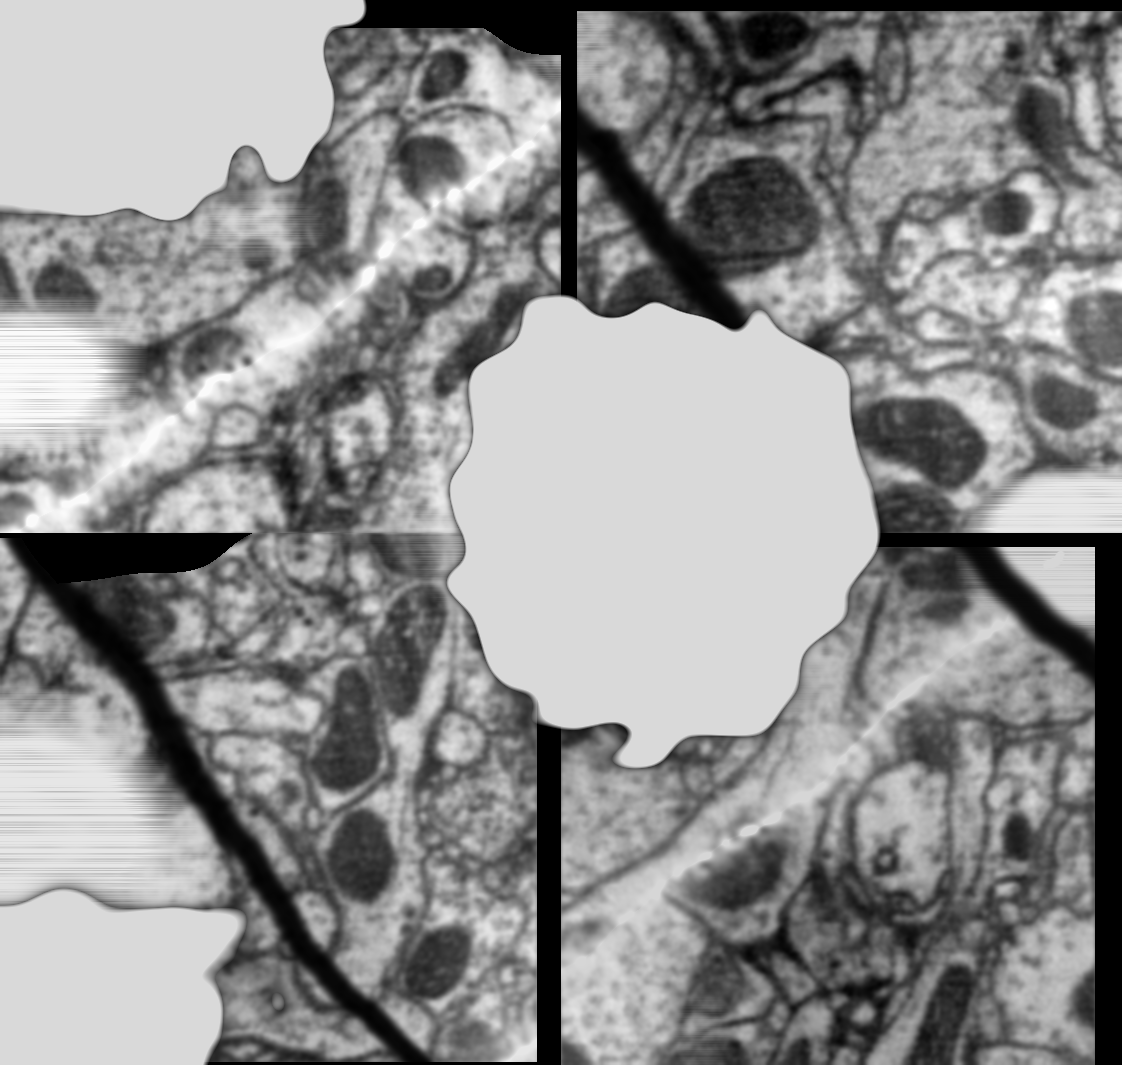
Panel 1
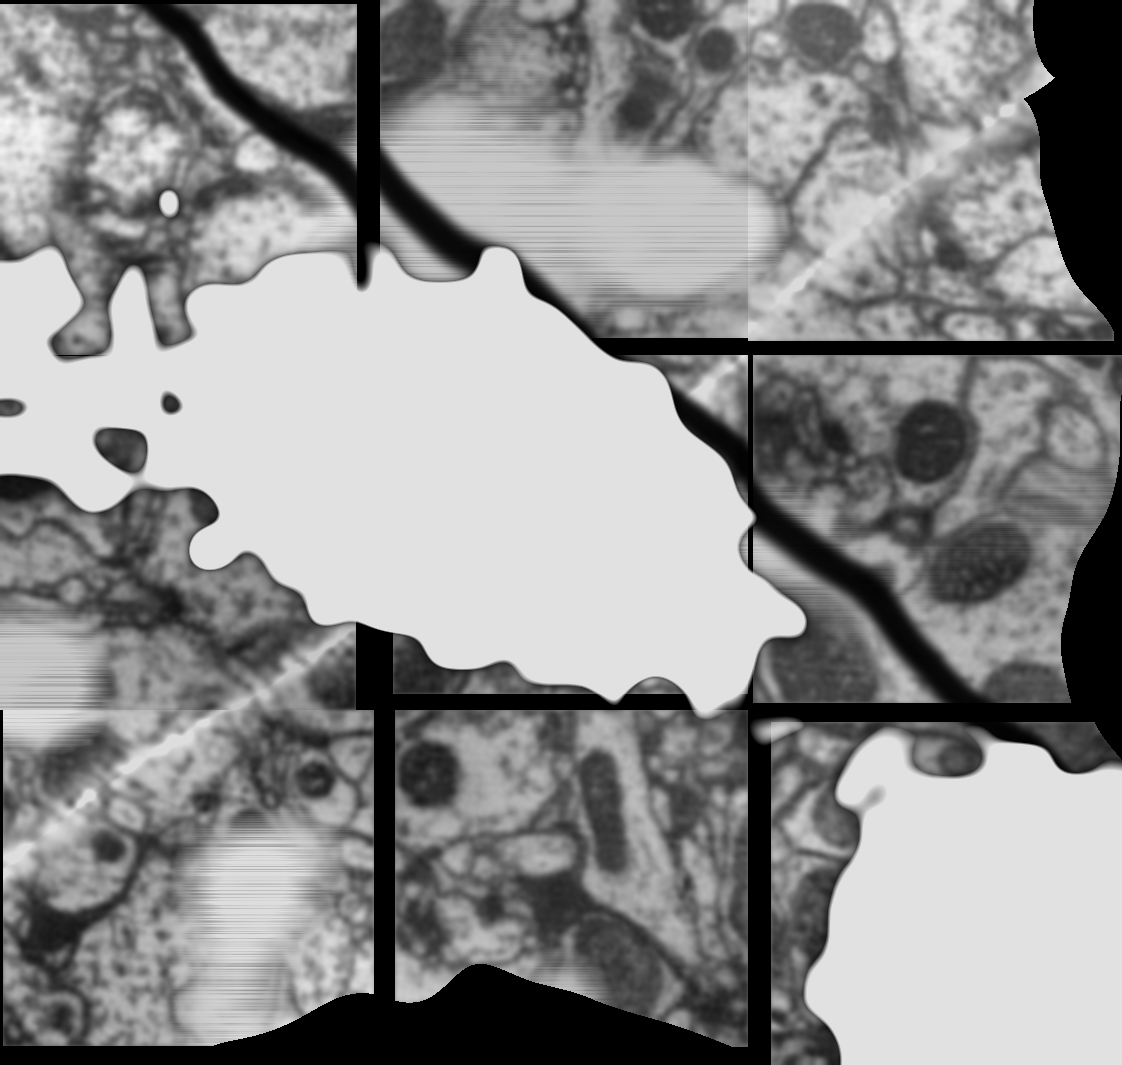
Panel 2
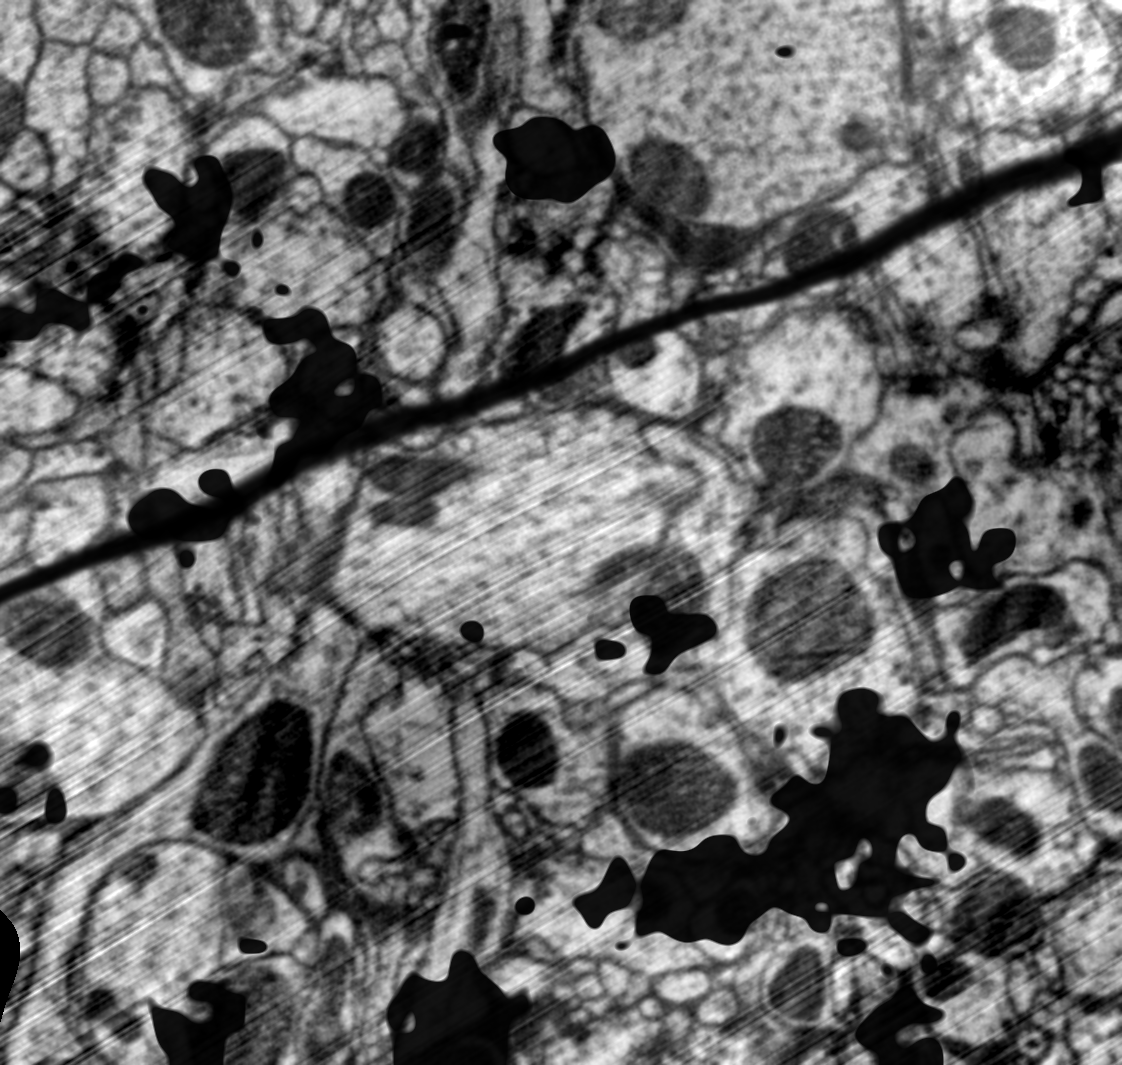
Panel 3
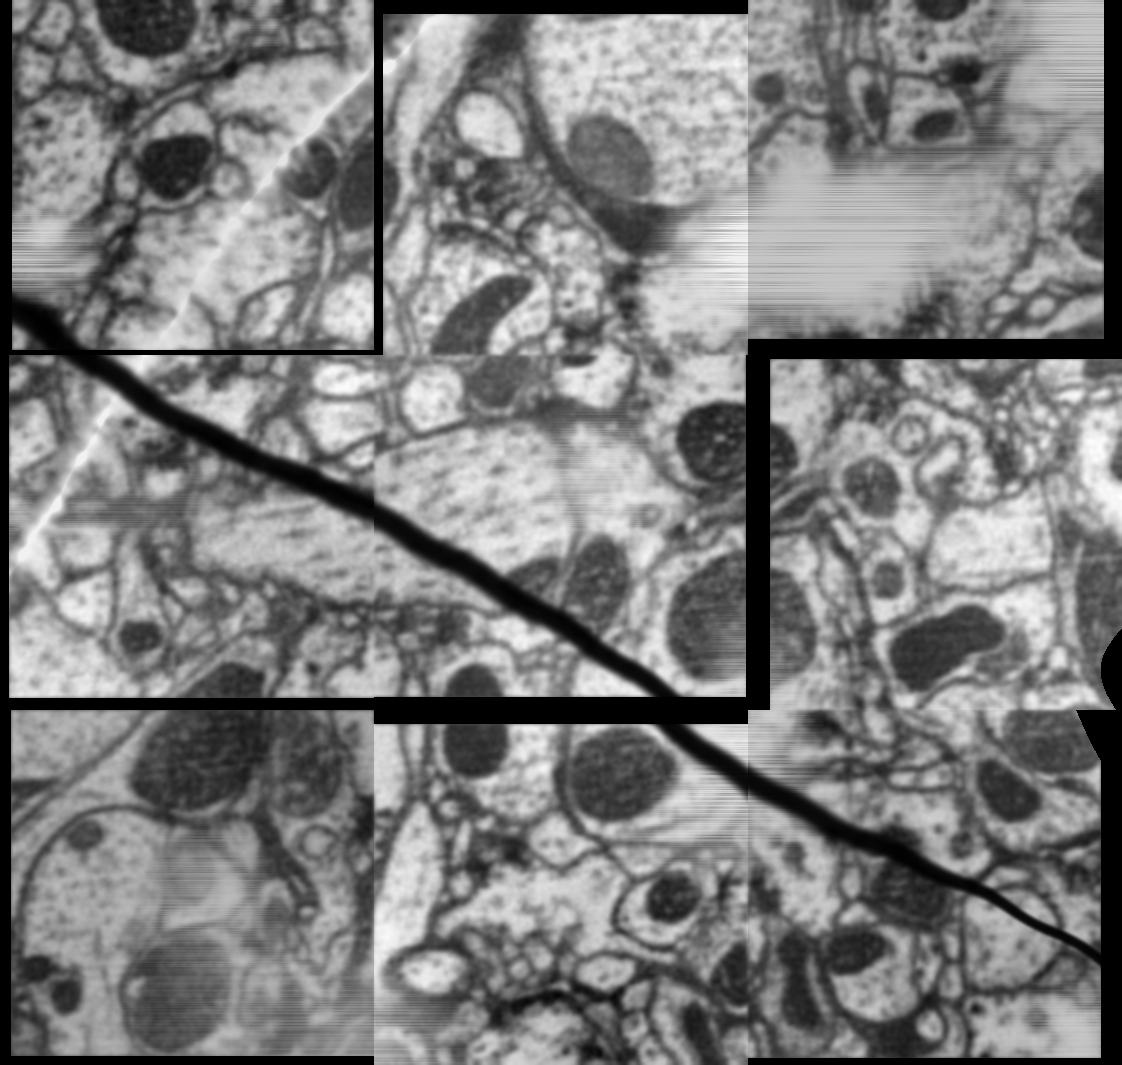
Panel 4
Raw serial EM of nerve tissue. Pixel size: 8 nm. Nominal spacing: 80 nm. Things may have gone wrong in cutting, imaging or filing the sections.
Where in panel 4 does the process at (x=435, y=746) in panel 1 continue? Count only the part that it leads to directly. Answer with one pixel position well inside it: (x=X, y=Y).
(x=482, y=121)

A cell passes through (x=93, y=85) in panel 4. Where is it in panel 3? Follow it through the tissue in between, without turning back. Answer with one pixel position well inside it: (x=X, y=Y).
(x=148, y=68)

